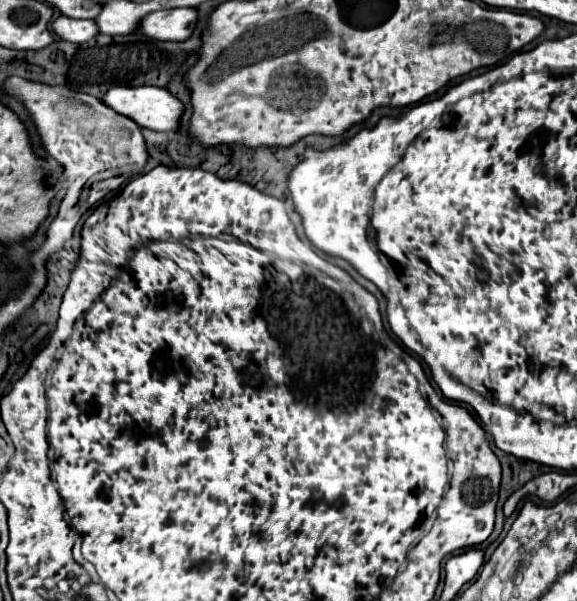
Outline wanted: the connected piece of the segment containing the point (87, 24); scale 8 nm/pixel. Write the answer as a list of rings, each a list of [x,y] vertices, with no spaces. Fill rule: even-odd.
[[[59,16],[53,22],[53,30],[63,40],[69,40],[75,44],[83,44],[99,34],[99,28],[93,20],[75,20],[75,18],[67,18],[67,16]]]

